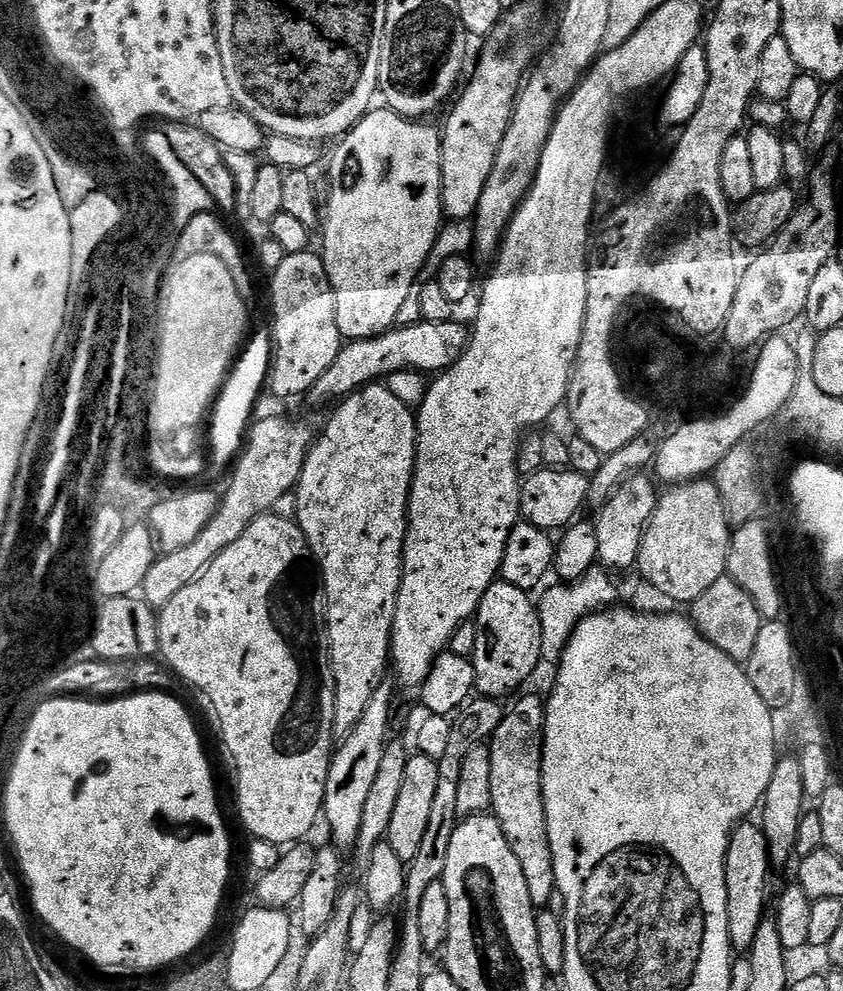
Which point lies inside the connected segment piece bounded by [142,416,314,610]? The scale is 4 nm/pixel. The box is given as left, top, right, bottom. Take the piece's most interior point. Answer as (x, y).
(271, 461)

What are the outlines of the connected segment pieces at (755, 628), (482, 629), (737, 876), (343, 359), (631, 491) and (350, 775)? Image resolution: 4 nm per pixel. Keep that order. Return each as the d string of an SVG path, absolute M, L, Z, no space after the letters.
M725 574L706 594L702 594L691 605L690 619L697 630L718 650L722 650L731 660L746 662L754 654L754 642L758 642L762 617L754 598L731 576Z
M505 582L490 585L475 614L476 648L470 657L476 671L475 691L484 698L505 698L511 692L519 693L524 683L542 664L542 622L539 621L537 605L527 591Z
M741 822L736 825L726 850L724 873L726 874L726 912L730 942L737 953L749 951L758 934L758 926L766 919L764 891L768 888L768 839L759 823Z
M451 319L434 323L419 322L408 327L396 326L380 336L371 336L369 340L345 343L338 358L334 358L334 366L330 366L330 370L326 370L326 374L322 374L322 378L318 378L318 382L312 387L310 399L320 404L323 400L335 401L337 398L351 396L356 389L383 381L396 372L444 372L450 366L454 366L458 358L462 358L468 345L469 329L456 323L455 319Z
M637 474L624 481L620 489L599 509L600 517L594 520L598 534L598 560L604 568L637 567L640 558L640 543L644 540L644 529L652 519L658 503L658 491L648 474Z
M388 678L379 684L365 713L359 718L358 725L345 735L345 741L341 746L339 743L333 753L324 791L322 816L332 832L331 843L341 850L350 850L356 845L358 831L361 830L363 807L366 806L367 795L370 794L371 784L375 781L375 775L382 764L382 755L390 740L388 730L392 728L394 712L393 685L395 683Z

